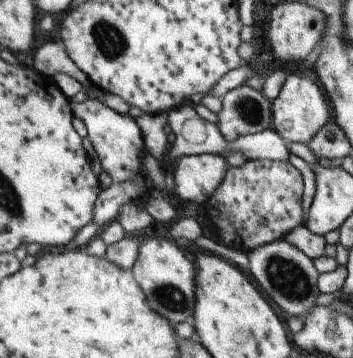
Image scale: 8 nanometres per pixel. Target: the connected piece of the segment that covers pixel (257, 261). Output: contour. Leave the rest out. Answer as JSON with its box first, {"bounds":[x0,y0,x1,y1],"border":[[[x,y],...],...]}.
{"bounds":[247,239,320,316],"border":[[[284,239],[262,245],[247,254],[250,261],[249,270],[254,279],[282,310],[291,315],[306,316],[316,305],[316,299],[320,295],[318,287],[320,272],[316,269],[315,260],[295,244],[288,243],[288,240]]]}

